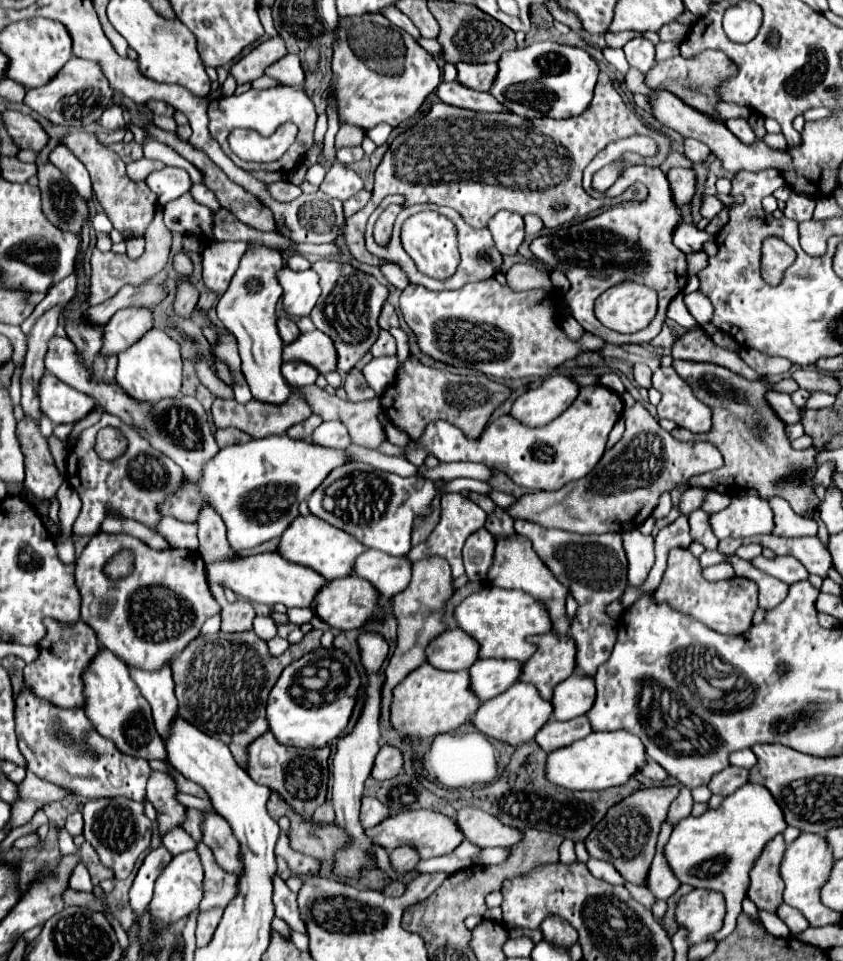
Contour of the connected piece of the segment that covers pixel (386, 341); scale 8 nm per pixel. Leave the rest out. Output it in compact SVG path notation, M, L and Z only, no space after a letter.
M381 329L379 339L375 341L375 345L371 347L373 357L383 357L383 355L395 355L395 339L389 331Z

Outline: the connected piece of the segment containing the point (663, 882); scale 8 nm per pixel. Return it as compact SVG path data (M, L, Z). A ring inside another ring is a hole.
M663 823L659 841L657 841L657 853L655 853L655 859L651 863L651 871L647 877L647 887L657 899L669 899L681 885L679 879L673 875L671 867L665 863L665 855L663 855L663 849L665 849L665 843L669 841L671 831L673 827L669 823Z

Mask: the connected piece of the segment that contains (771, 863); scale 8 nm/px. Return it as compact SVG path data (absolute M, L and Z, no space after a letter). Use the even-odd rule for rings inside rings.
M777 835L761 853L755 867L751 869L751 885L749 885L749 899L763 911L775 913L777 907L783 903L783 879L779 875L781 859L785 855L785 841Z

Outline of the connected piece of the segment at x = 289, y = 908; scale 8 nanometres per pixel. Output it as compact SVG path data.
M279 877L273 879L273 903L275 903L275 915L279 919L283 919L293 931L307 933L305 923L301 923L301 915L299 915L299 907L297 907L297 895L293 891L289 891L285 881Z

